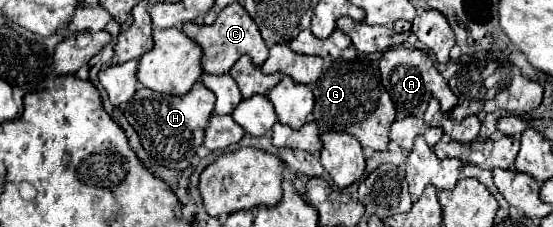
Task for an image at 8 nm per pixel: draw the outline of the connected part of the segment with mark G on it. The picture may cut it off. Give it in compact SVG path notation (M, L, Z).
M358 55L348 61L344 57L332 61L322 71L322 77L310 85L314 93L314 111L312 121L318 125L320 133L324 131L346 131L354 135L364 149L386 151L388 147L388 129L394 123L396 111L390 95L378 77L378 59L374 55Z

